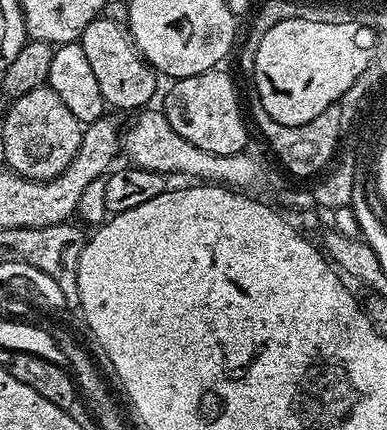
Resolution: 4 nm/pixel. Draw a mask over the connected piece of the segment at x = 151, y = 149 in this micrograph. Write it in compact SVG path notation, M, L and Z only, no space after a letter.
M153 107L146 108L144 111L138 112L136 114L137 117L134 119L130 125L127 125L127 128L124 130L123 133L123 153L124 156L129 156L134 166L138 169L146 169L147 171L155 171L156 173L164 173L166 175L172 175L172 173L182 173L185 177L193 177L189 179L196 179L198 182L201 183L220 183L234 191L253 191L253 188L256 187L257 184L261 181L261 165L259 162L256 161L255 158L249 154L249 151L242 151L236 153L235 155L215 155L211 151L203 151L203 147L195 147L195 143L187 143L187 139L183 139L183 135L179 135L179 131L175 131L175 127L171 127L171 123L167 123L167 119L165 118L164 112L158 111L157 113L153 110Z

